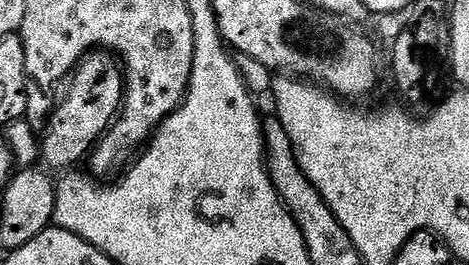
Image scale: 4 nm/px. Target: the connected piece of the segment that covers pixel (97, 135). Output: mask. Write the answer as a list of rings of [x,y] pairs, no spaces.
[[[94,51],[82,58],[65,86],[66,98],[57,102],[40,141],[40,157],[50,169],[70,171],[89,158],[95,144],[102,140],[122,107],[124,69],[117,56]]]

